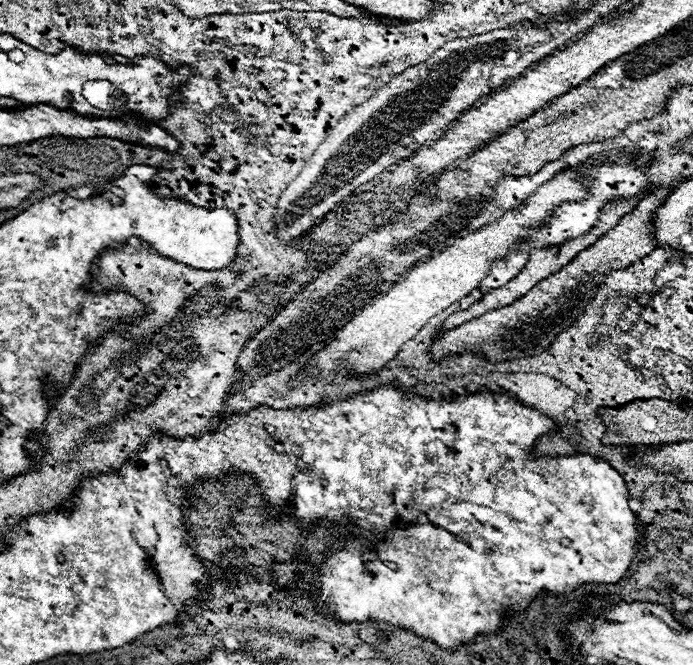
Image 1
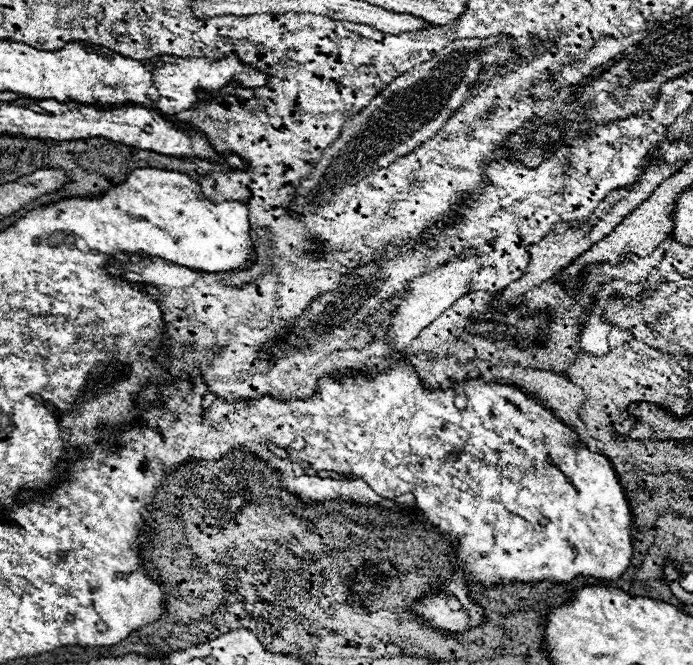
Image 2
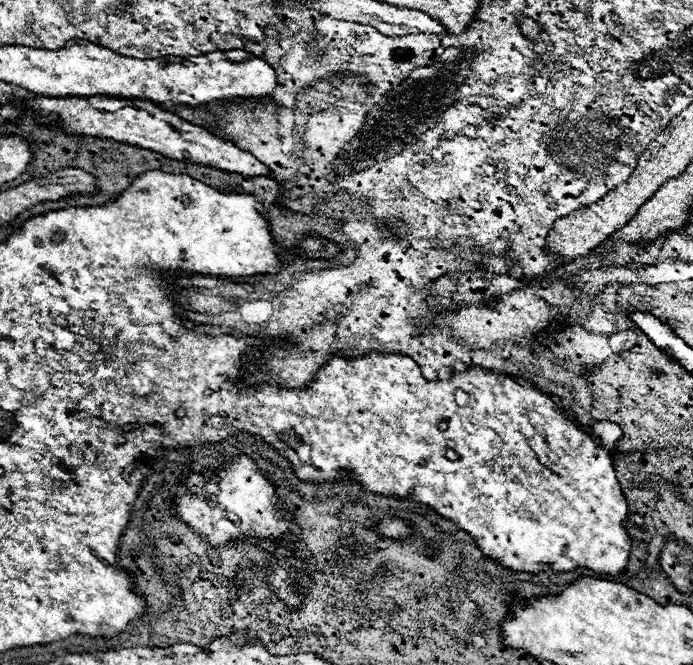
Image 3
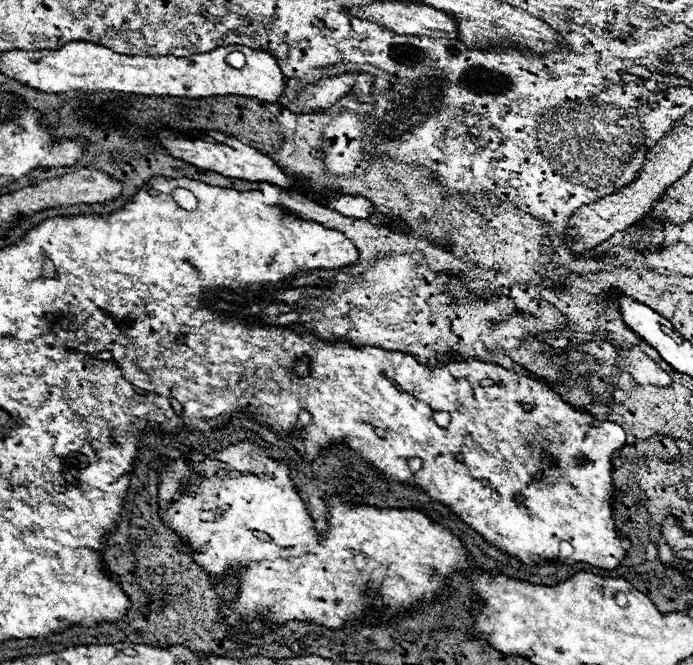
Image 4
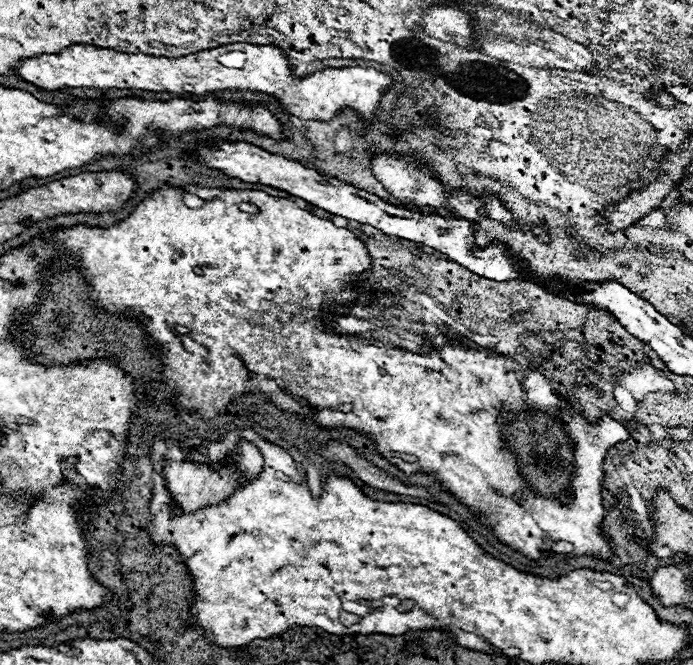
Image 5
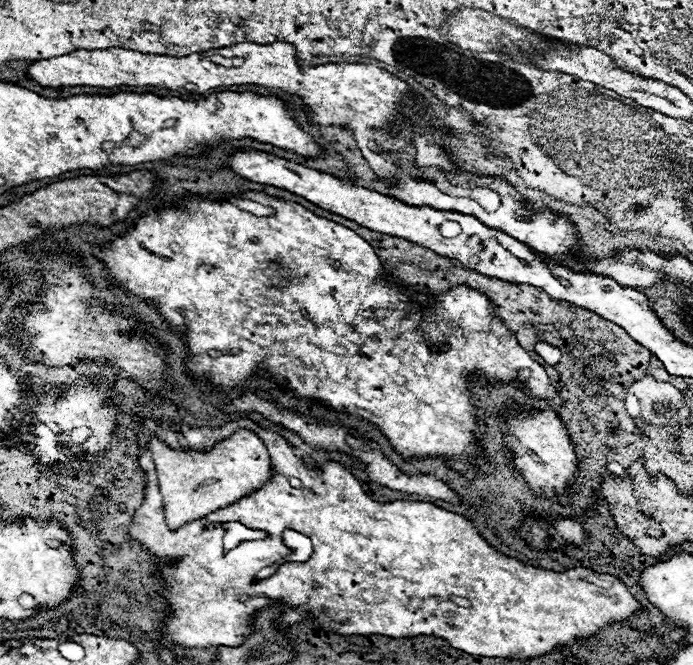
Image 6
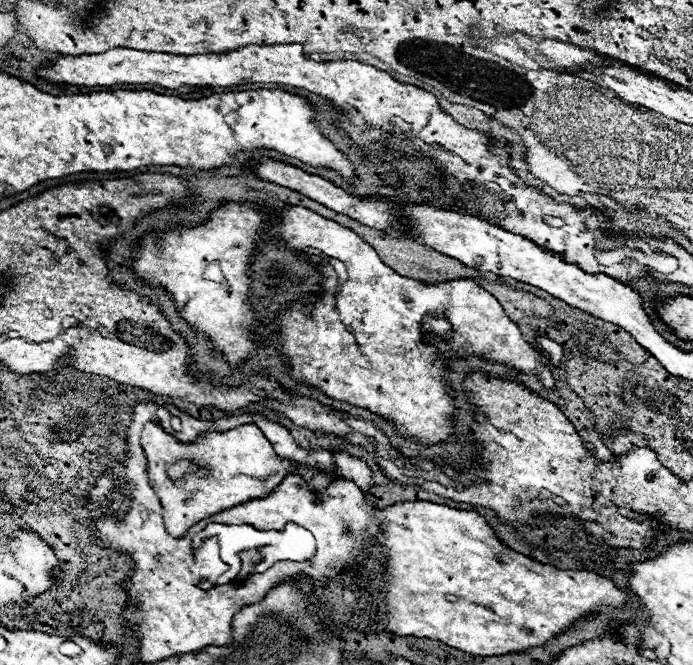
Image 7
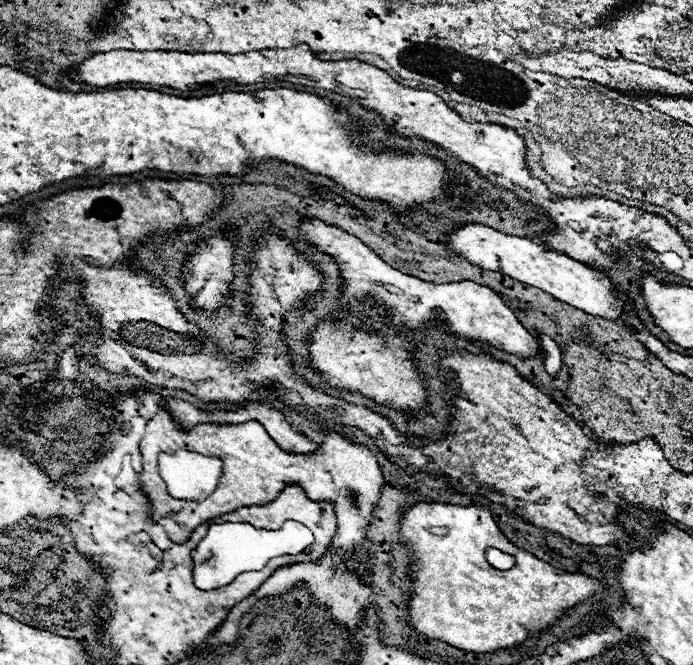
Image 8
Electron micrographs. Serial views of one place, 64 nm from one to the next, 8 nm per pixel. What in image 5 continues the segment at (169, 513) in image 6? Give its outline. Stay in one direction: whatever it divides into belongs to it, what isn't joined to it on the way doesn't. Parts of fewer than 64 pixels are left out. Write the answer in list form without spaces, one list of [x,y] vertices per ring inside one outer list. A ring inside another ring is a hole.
[[[240,438],[236,446],[236,456],[232,456],[230,464],[226,466],[220,464],[218,468],[214,468],[214,464],[200,464],[200,462],[188,462],[188,460],[166,462],[162,476],[164,476],[168,492],[172,492],[172,502],[176,504],[176,508],[182,514],[188,514],[188,512],[198,512],[200,508],[208,504],[218,504],[220,500],[226,500],[228,496],[232,496],[232,492],[236,492],[236,488],[242,482],[248,482],[260,476],[262,466],[264,466],[264,458],[262,458],[260,448],[254,442]]]

